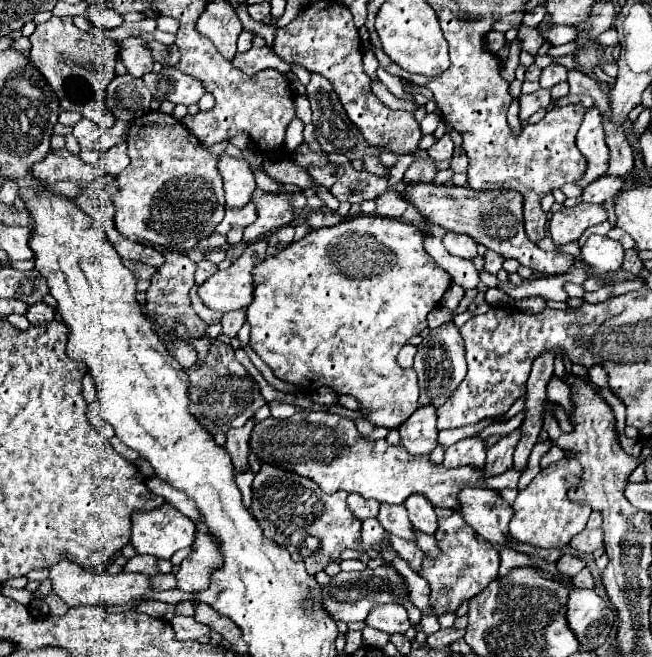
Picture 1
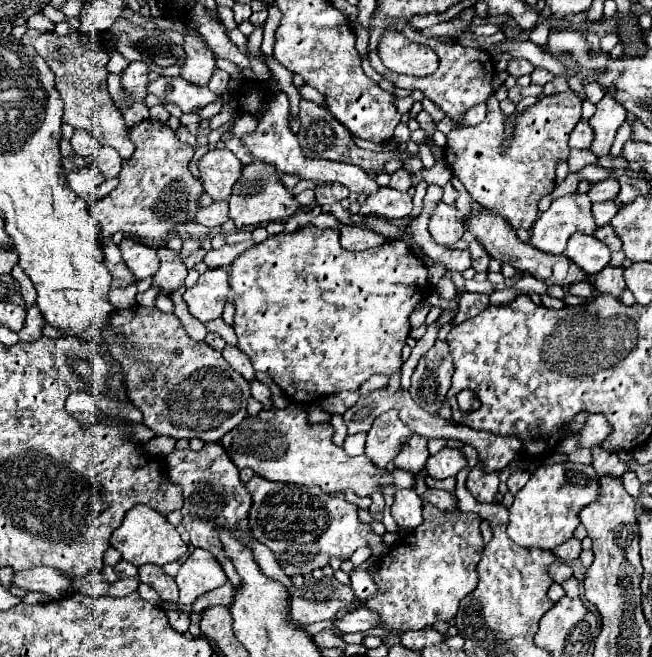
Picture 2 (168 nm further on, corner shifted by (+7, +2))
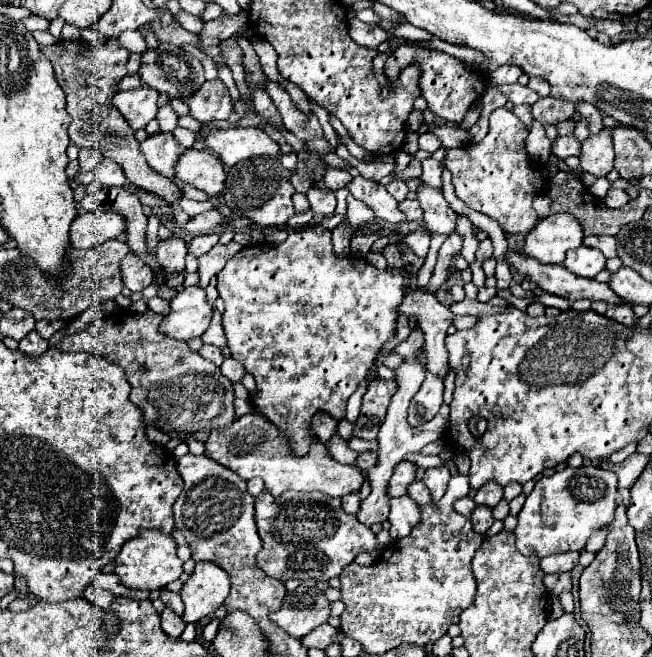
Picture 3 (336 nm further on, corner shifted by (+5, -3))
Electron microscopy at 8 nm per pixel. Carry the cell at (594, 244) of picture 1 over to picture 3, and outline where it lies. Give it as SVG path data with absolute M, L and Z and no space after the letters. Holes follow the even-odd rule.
M580 245L578 249L570 249L564 259L564 267L578 277L594 277L604 269L604 263L606 257L598 253L598 249L590 249L584 245Z

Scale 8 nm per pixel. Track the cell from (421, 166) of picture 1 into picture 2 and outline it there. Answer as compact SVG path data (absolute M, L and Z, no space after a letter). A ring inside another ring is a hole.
M396 170L396 172L392 174L390 186L396 188L396 190L402 190L402 192L408 192L410 186L412 186L412 176L410 176L406 170Z

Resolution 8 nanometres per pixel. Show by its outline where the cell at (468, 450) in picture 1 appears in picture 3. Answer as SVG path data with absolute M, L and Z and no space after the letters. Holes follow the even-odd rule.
M440 465L440 467L434 467L434 469L426 469L424 483L430 489L432 501L440 501L440 497L446 493L448 481L450 481L450 471L448 471L446 465Z

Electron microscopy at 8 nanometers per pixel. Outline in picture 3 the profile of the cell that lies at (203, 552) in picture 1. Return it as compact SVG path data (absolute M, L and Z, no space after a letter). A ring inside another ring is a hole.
M196 563L196 571L182 587L184 623L196 623L202 617L212 615L230 593L230 577L214 563Z

